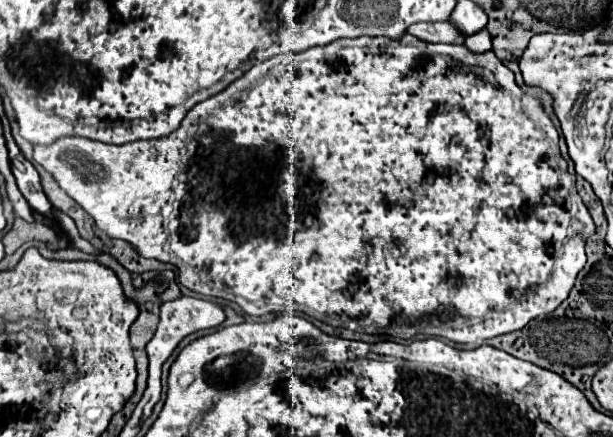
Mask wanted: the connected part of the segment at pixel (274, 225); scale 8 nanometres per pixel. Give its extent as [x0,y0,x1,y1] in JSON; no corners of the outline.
[34,33,596,343]

